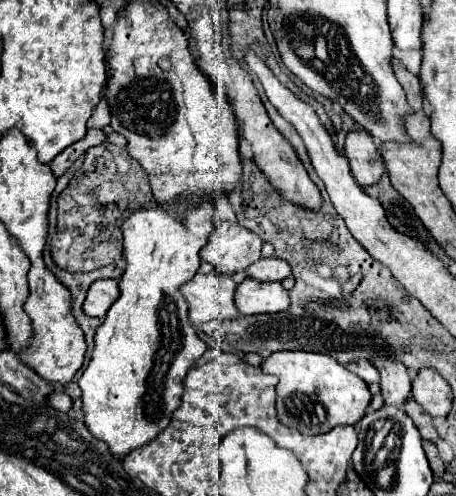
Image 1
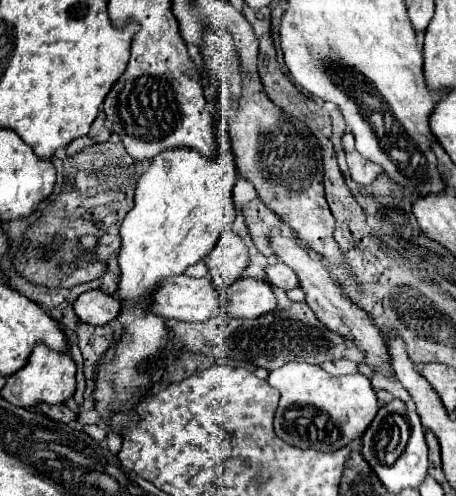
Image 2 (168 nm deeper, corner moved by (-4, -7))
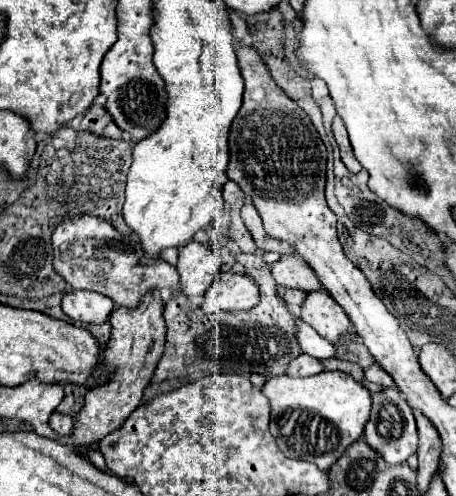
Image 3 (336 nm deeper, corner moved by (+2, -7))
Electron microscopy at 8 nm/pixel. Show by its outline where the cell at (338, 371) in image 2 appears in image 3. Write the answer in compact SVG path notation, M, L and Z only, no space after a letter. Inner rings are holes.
M300 354L298 358L294 358L290 364L288 364L288 370L286 374L288 376L314 376L318 372L324 372L324 364L322 360L314 358L314 356L308 356L308 354Z

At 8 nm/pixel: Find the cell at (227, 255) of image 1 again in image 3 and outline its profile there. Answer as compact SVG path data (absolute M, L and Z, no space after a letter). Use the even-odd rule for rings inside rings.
M190 242L184 248L180 248L176 270L180 274L182 294L186 296L206 294L210 284L214 284L220 272L220 266L222 266L222 260L212 250L212 246Z

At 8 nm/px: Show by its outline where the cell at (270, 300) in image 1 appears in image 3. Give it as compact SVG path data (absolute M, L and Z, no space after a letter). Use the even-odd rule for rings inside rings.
M220 272L216 282L204 294L204 312L234 312L234 310L250 310L260 302L258 284L246 274L228 274Z

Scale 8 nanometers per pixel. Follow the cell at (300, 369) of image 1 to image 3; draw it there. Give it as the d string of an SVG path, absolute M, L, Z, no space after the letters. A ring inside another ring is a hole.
M320 372L308 378L290 378L286 374L272 376L262 386L272 404L270 432L278 448L288 458L314 462L320 470L328 470L342 452L360 438L370 416L370 392L346 372Z

